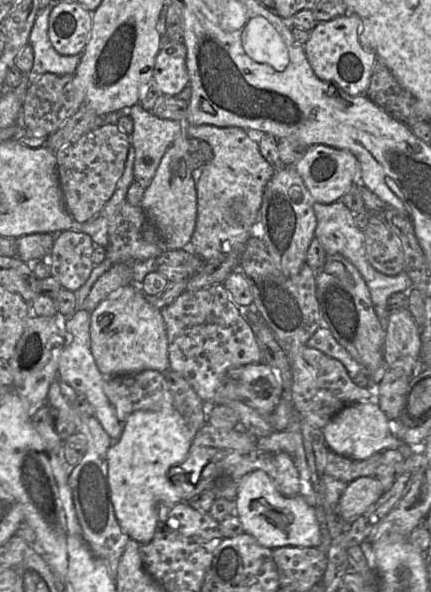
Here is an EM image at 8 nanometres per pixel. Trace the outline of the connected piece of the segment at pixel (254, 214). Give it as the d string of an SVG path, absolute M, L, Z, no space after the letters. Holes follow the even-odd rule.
M204 124L187 127L187 134L191 138L207 142L212 148L213 157L200 171L195 171L198 177L196 181L197 219L190 242L183 249L195 253L205 262L228 256L230 251L238 251L238 254L241 254L247 239L255 232L258 233L263 193L276 169L262 156L257 142L251 140L246 130L242 128ZM233 200L242 200L245 206L240 205L238 213L233 213L232 218L230 205Z

